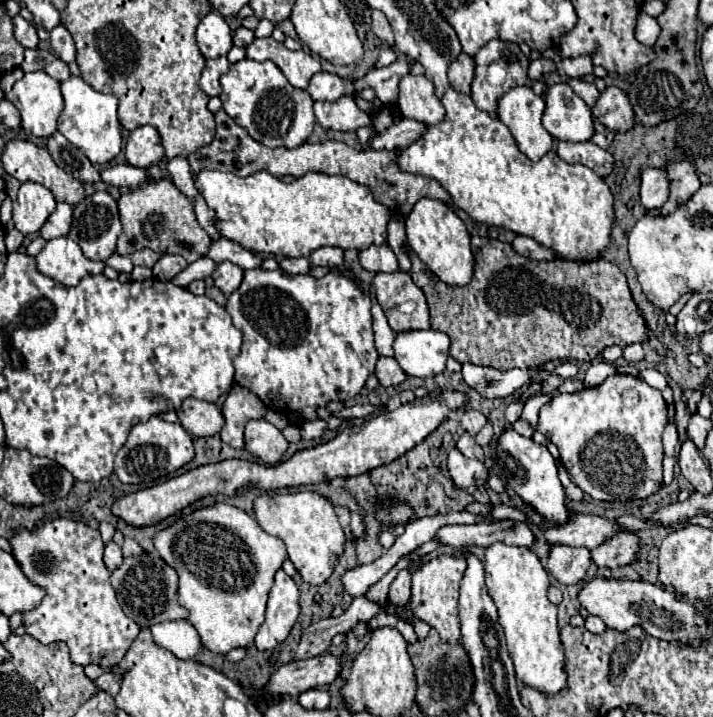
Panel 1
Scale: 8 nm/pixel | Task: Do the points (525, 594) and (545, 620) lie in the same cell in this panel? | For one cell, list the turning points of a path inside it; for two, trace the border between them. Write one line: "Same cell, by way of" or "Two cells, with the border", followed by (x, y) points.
Same cell, by way of (543, 623)

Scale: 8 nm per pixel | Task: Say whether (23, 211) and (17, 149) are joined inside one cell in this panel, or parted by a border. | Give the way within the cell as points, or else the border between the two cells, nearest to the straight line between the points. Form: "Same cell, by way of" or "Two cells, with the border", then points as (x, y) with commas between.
Two cells, with the border (22, 183), (37, 182), (42, 184), (42, 186), (45, 186), (52, 192), (57, 203)

